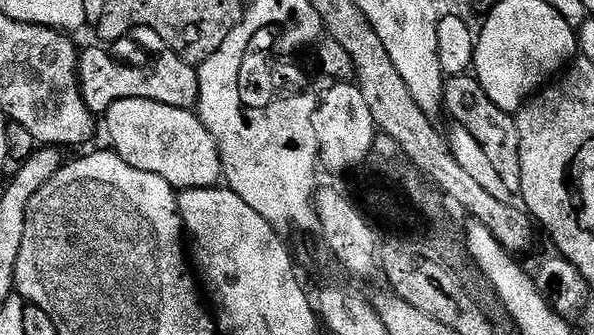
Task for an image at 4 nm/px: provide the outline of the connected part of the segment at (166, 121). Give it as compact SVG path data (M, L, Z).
M130 98L110 105L106 119L111 147L130 166L166 178L177 190L215 188L221 183L220 148L195 111Z

